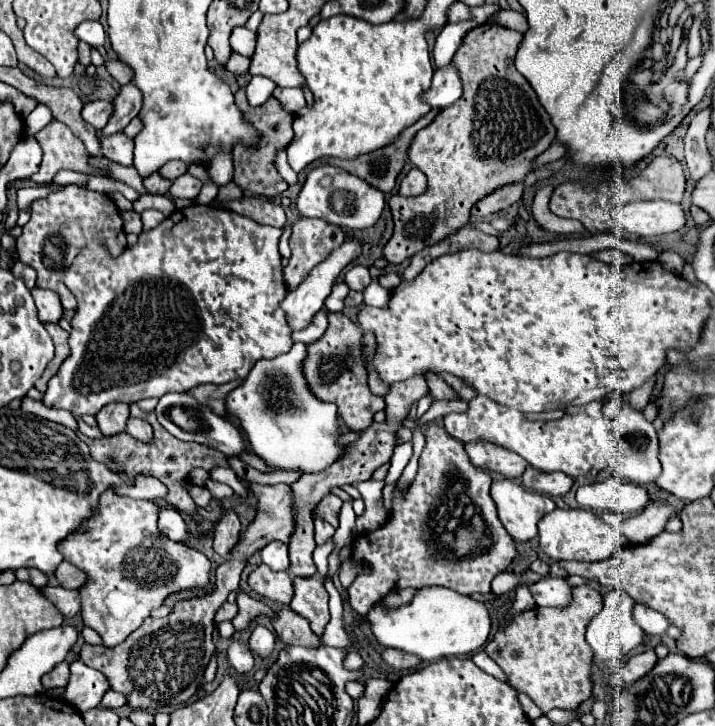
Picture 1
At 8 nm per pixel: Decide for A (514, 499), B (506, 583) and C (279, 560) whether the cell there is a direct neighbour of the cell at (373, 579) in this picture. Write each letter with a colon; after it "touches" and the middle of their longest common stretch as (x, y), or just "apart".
A: touches (498, 516)
B: touches (493, 579)
C: apart

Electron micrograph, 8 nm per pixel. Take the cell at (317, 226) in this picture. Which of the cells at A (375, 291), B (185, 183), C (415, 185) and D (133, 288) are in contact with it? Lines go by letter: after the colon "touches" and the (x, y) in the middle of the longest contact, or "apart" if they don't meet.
A: apart
B: apart
C: apart
D: touches (283, 280)

